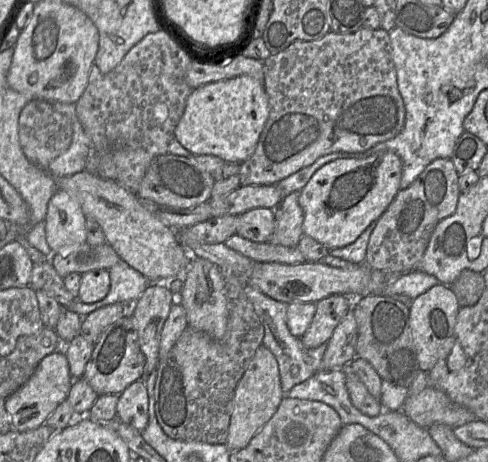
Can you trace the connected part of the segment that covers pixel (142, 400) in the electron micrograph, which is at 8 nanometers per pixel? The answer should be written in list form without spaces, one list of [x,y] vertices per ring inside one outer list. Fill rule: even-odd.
[[[138,380],[127,386],[118,395],[117,420],[141,432],[148,422],[148,394],[145,380]]]

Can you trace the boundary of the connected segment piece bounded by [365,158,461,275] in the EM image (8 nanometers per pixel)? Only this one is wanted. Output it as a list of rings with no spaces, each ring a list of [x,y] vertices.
[[[438,158],[432,161],[408,188],[397,193],[376,221],[368,241],[365,264],[372,271],[398,275],[419,269],[419,263],[436,225],[456,210],[461,194],[458,177],[450,158]]]

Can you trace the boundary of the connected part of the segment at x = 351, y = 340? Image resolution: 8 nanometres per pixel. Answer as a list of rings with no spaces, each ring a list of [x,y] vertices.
[[[350,310],[334,329],[324,353],[320,370],[346,368],[356,357],[357,323]]]

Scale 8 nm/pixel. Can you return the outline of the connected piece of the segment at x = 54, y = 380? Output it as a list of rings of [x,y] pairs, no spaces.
[[[58,349],[45,356],[36,367],[31,377],[5,400],[5,408],[10,416],[11,427],[18,432],[34,430],[46,423],[55,408],[66,400],[74,382],[63,349]]]

